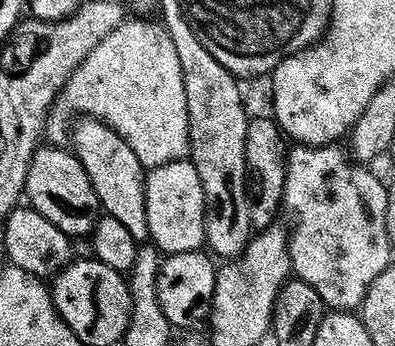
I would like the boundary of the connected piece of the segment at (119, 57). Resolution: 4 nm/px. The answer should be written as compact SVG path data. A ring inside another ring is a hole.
M136 20L133 22L125 22L120 28L114 30L112 34L80 66L73 76L70 78L68 85L60 94L59 100L51 110L50 123L47 126L47 135L52 135L51 143L56 146L63 145L66 140L66 132L64 136L64 120L68 120L72 116L72 112L81 112L79 115L84 118L100 120L107 128L112 128L123 140L128 143L130 150L134 150L134 154L138 154L138 162L142 162L142 166L146 170L161 168L167 164L173 164L179 160L189 159L192 147L190 146L190 110L186 102L186 82L182 74L182 62L178 62L178 50L174 50L174 42L170 42L170 34L164 29L163 23L147 24L144 20Z

